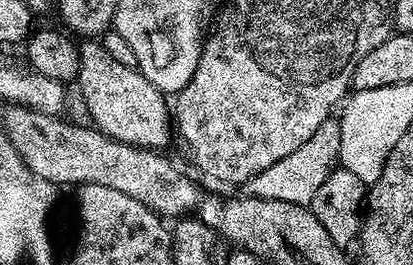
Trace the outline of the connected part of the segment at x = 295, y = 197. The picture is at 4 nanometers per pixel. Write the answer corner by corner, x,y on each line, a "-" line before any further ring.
330,117
313,133
308,142
303,143
291,155
273,163
261,171
245,186
248,196
278,199
281,202
310,206
321,184
338,164
341,145
341,129
336,118

